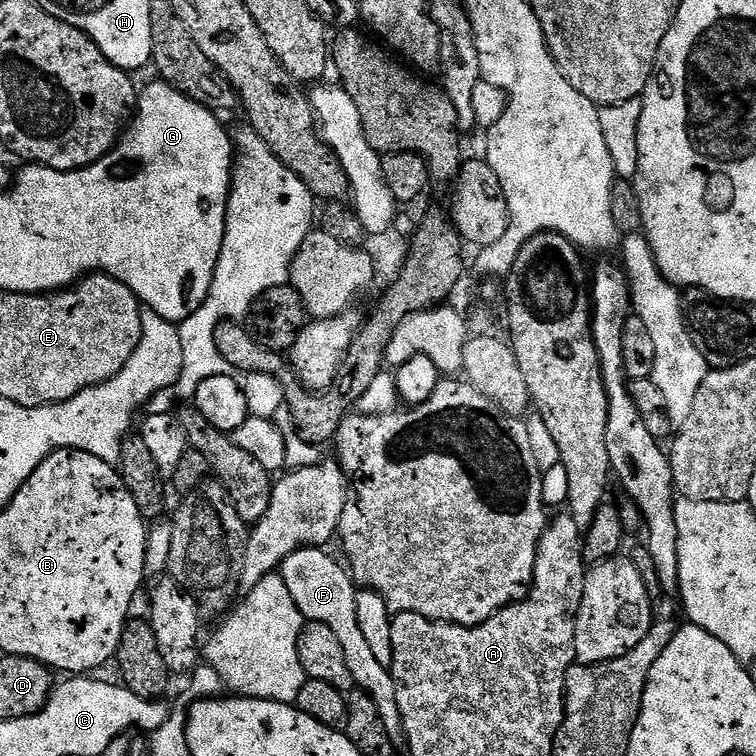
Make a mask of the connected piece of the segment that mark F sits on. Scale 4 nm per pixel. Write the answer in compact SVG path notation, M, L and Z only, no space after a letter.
M323 547L300 548L287 556L278 569L278 575L286 582L286 590L290 590L290 598L294 598L305 621L330 626L330 630L334 630L338 643L342 645L342 654L346 654L346 666L350 666L356 688L374 698L374 706L378 706L378 714L382 717L382 726L386 726L388 737L393 742L403 741L404 727L402 714L398 710L398 690L394 686L394 678L390 669L378 662L377 656L366 643L362 629L358 627L357 585L349 569L324 551Z

